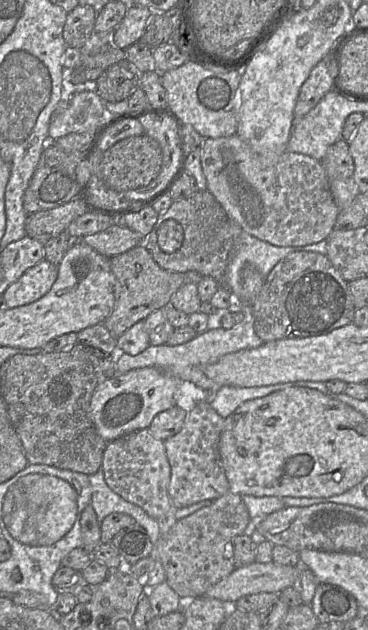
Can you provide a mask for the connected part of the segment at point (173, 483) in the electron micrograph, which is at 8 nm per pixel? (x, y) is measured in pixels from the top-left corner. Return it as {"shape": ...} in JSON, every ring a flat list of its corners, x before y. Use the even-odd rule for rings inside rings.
{"shape":[[208,400,199,401,187,412,182,429,164,440,171,467,168,495,175,507,186,507,202,500,215,500,229,492,229,482,219,453,224,424,225,418,212,408]]}

